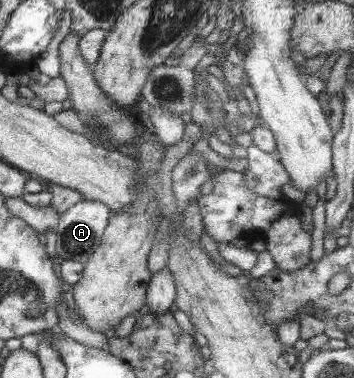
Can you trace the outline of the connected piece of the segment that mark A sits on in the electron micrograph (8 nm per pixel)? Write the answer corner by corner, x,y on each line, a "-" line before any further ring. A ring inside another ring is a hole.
80,200
60,215
56,253
66,261
85,264
102,243
111,209
101,201

